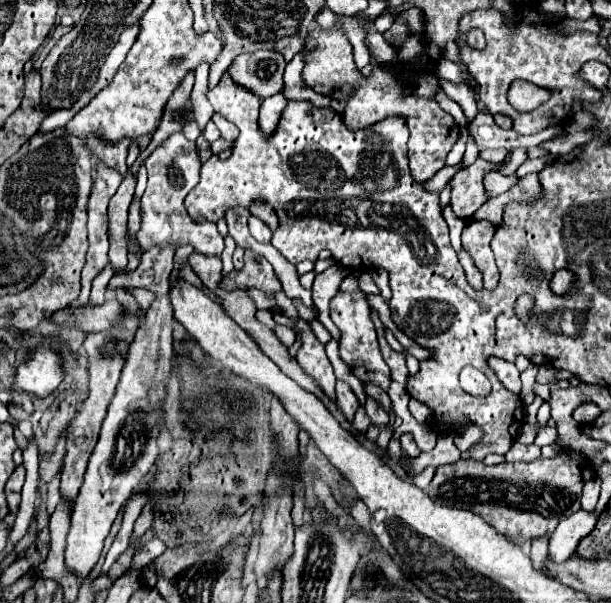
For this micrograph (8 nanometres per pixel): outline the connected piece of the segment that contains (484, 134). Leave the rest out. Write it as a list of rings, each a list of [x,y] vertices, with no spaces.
[[[489,110],[479,112],[469,124],[469,133],[477,140],[479,151],[485,148],[529,148],[537,146],[542,142],[551,140],[555,135],[559,135],[564,130],[562,126],[549,126],[545,130],[534,135],[519,135],[514,130],[503,130],[497,128],[493,122],[493,116]]]

